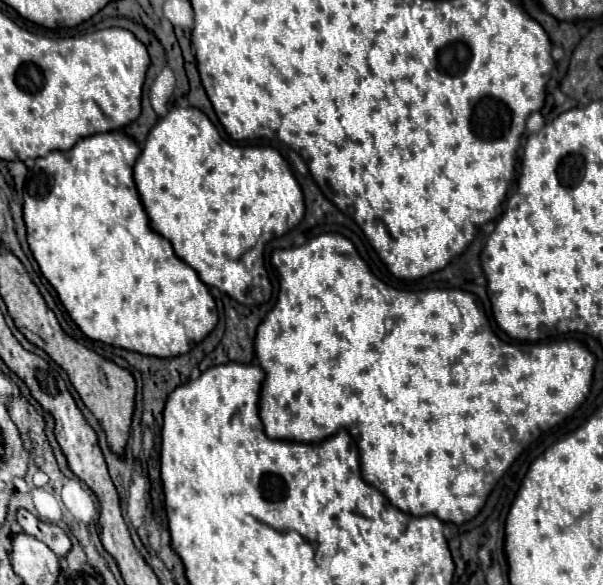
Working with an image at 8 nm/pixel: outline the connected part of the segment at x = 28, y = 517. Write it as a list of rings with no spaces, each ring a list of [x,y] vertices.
[[[26,509],[18,511],[18,523],[24,527],[26,533],[30,533],[36,539],[40,539],[42,543],[46,543],[60,559],[66,557],[66,553],[72,549],[72,541],[68,539],[68,535],[66,535],[64,529],[60,529],[58,525],[40,521],[32,513],[28,513]]]

